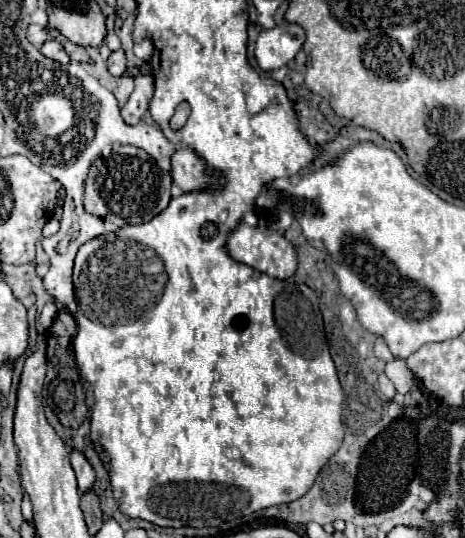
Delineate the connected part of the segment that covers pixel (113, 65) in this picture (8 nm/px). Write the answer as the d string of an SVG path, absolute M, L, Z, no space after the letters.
M123 51L111 53L107 65L109 65L109 73L111 73L113 77L121 77L121 75L125 73L125 55L123 55Z

